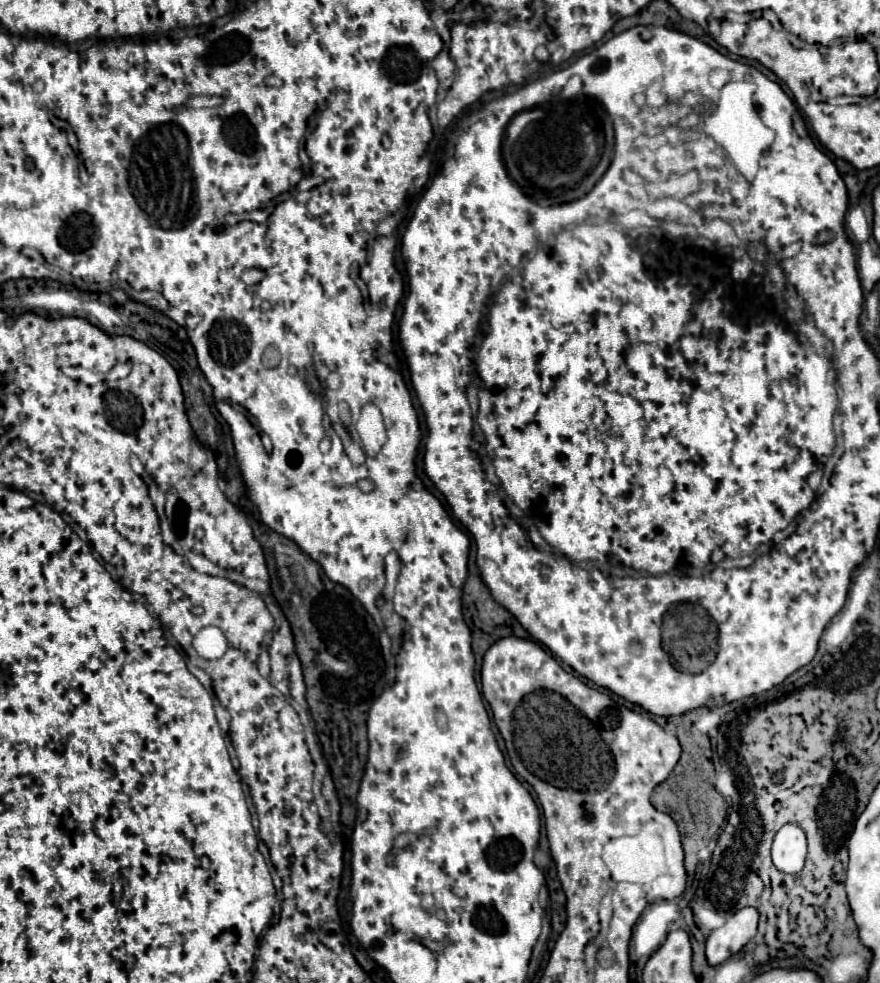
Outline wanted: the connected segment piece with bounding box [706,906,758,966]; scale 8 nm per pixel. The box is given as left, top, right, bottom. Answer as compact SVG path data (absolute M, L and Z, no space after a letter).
M746 906L734 912L728 922L714 930L706 940L706 958L712 966L722 964L726 958L736 954L754 934L758 928L758 910Z

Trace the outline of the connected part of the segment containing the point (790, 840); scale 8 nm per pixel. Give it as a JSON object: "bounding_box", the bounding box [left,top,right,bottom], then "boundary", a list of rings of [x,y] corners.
{"bounding_box":[772,824,806,874],"boundary":[[[784,824],[772,842],[772,862],[780,872],[796,874],[804,868],[806,832],[798,824]]]}

